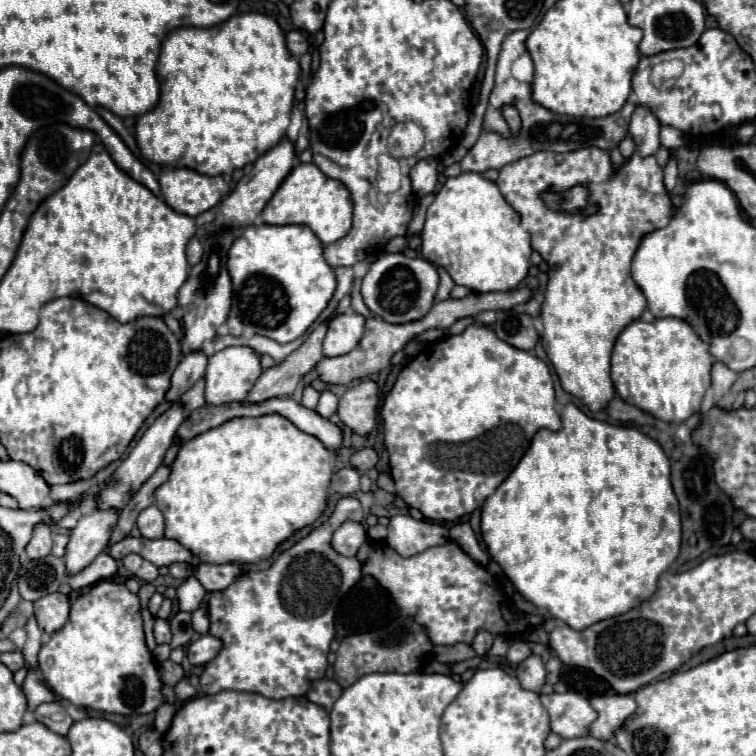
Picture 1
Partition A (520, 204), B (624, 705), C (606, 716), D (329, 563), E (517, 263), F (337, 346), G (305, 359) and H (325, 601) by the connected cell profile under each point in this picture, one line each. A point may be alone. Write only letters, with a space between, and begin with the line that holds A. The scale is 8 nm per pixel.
A
B C
D H
E
F
G

